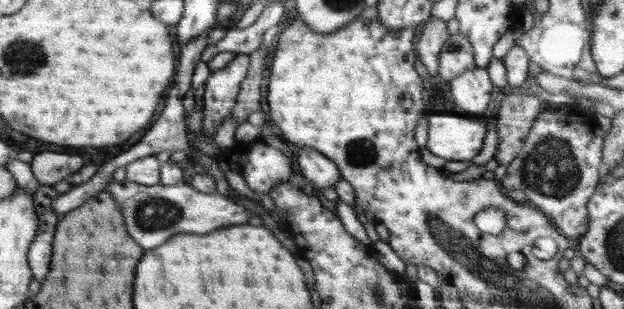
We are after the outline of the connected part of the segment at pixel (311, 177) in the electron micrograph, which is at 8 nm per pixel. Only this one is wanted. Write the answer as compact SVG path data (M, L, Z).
M299 147L297 165L300 175L321 190L327 187L335 188L336 183L342 179L337 165L325 157L325 154L310 147Z

